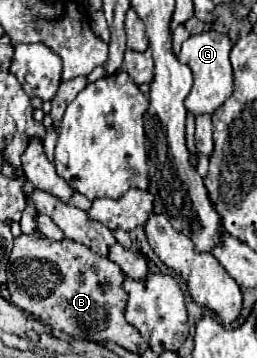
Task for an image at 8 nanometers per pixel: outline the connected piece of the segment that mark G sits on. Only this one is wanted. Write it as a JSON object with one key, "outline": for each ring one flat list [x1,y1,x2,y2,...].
{"outline":[[215,30,201,32,189,36,189,40,183,42,183,48,179,52,179,60,187,64,193,72,193,88,189,96,185,98,185,108,193,114,213,114,233,92,233,70,229,62,231,52,231,40,227,34,219,34]]}

